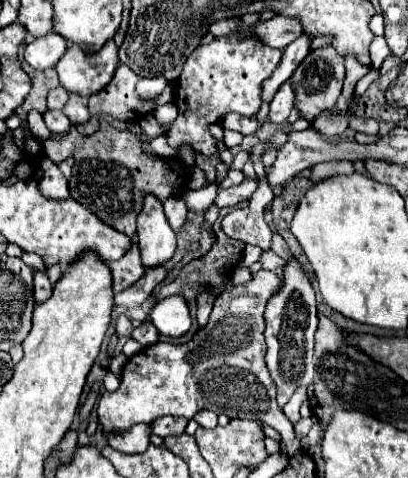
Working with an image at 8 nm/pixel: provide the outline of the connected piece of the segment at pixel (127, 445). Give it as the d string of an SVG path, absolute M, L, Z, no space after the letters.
M140 423L136 427L130 427L128 431L124 431L124 435L116 435L116 431L108 431L106 439L108 445L120 453L140 453L146 451L146 447L150 445L150 425Z

